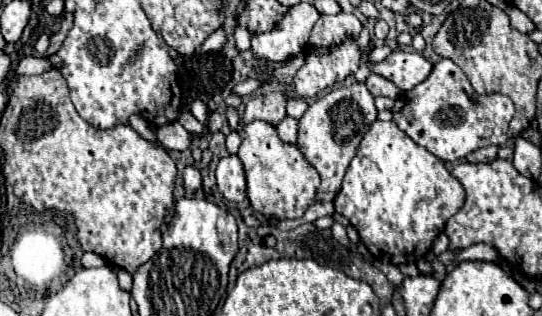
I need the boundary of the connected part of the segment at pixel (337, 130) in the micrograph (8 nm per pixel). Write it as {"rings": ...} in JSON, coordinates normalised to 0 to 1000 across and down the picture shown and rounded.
{"rings":[[[651,256],[644,275],[622,275],[600,307],[585,313],[570,332],[563,364],[552,377],[552,472],[563,503],[589,541],[592,585],[585,598],[589,636],[614,636],[625,611],[633,554],[655,497],[662,440],[677,421],[681,396],[696,377],[696,345],[688,326],[688,301],[677,288],[673,263]]]}

